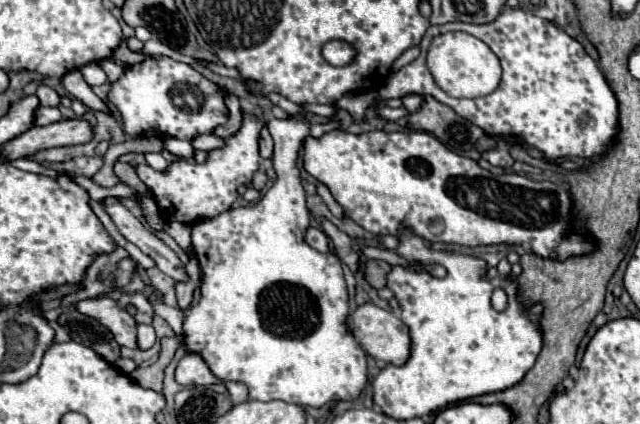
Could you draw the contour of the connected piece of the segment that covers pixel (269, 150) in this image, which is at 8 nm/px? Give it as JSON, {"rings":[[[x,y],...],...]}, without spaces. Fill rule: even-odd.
{"rings":[[[263,127],[261,135],[259,135],[259,155],[265,159],[269,159],[273,155],[273,139],[271,139],[267,127]]]}

